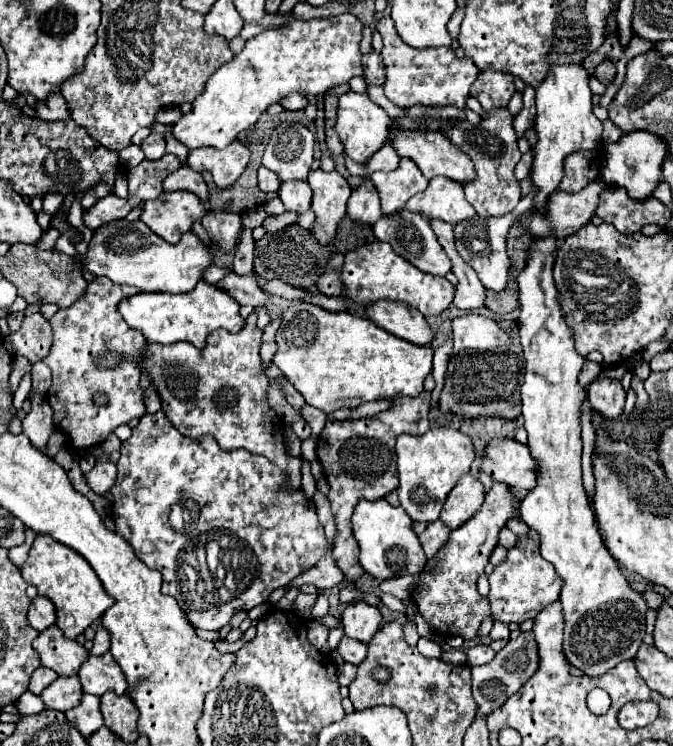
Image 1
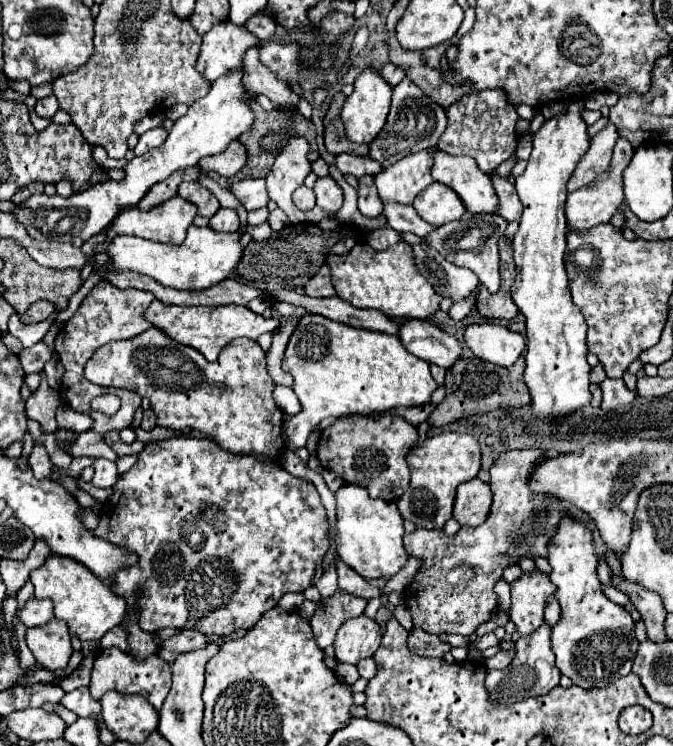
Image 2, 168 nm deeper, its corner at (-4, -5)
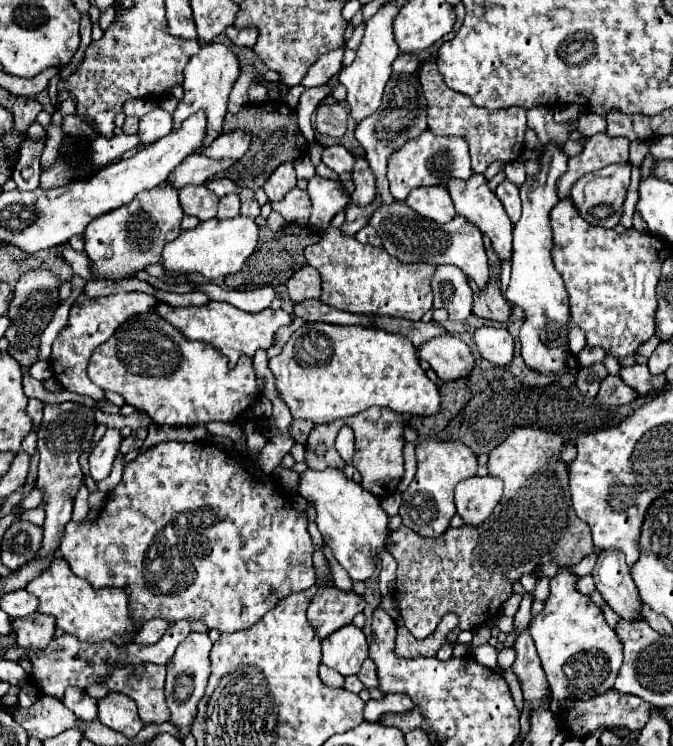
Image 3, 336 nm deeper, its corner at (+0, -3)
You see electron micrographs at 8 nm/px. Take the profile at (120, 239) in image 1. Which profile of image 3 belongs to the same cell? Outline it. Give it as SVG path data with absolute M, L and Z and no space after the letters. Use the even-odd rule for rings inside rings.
M235 216L231 220L205 220L199 222L193 230L183 230L177 240L167 242L161 252L161 266L169 274L201 274L207 280L215 280L219 276L235 274L243 268L245 260L251 256L251 252L257 246L257 232L259 226L253 218L247 216Z

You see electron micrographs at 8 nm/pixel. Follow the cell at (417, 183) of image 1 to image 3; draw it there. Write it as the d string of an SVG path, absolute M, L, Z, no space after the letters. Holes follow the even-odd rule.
M429 130L425 136L411 140L405 144L405 148L397 150L389 158L389 170L387 180L391 186L391 194L395 200L405 200L407 194L417 186L433 186L433 184L445 184L449 178L469 178L473 174L471 162L469 162L469 148L465 140L461 138L443 138L433 136Z

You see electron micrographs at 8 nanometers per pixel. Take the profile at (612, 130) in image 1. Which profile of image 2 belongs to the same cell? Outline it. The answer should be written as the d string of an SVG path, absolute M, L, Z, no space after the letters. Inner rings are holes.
M619 138L613 150L613 162L611 168L601 174L593 184L579 188L575 192L571 192L567 196L567 204L565 204L565 212L567 212L567 226L571 230L589 230L595 228L597 224L605 224L613 218L613 214L619 210L623 198L623 170L629 164L629 158L633 158L633 146L629 142L625 142L625 138Z

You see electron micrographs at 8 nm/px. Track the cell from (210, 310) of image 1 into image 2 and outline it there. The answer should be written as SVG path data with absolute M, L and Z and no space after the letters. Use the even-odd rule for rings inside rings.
M155 300L147 312L145 318L161 328L163 332L167 332L169 338L173 338L179 344L191 346L195 350L199 350L209 362L217 360L219 352L235 338L251 338L257 340L261 334L265 332L273 332L279 326L277 318L263 318L257 316L255 312L251 312L247 306L217 306L217 308L205 308L205 306L167 306L159 300Z

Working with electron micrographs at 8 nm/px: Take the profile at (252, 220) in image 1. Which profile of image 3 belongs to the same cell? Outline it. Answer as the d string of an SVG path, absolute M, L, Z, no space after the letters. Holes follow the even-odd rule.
M293 188L283 200L271 202L271 208L279 212L286 222L293 224L308 224L309 212L311 212L311 200L307 190Z

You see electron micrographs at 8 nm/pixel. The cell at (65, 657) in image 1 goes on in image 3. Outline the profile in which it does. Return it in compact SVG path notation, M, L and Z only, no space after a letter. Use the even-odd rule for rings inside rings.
M35 612L27 618L13 620L13 630L17 634L17 644L21 648L45 650L55 640L55 620L49 614Z

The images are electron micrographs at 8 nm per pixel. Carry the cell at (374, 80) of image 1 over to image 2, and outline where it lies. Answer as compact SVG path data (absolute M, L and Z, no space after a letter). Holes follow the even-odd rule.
M385 64L379 72L381 72L381 76L383 76L391 86L397 86L397 84L405 78L405 70L401 70L401 68L395 66L395 64Z

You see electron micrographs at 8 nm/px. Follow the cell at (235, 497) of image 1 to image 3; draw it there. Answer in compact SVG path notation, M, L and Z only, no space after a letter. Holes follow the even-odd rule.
M177 440L161 442L153 448L149 448L147 452L141 452L133 462L129 462L125 466L121 482L111 492L109 500L101 508L95 522L93 520L89 520L89 522L73 522L71 520L65 526L65 534L59 544L59 556L65 556L71 570L77 576L89 580L95 590L103 590L103 588L111 588L111 586L123 588L129 596L129 616L135 624L145 624L153 618L163 618L167 622L203 620L209 628L215 628L221 634L247 630L257 620L261 620L269 610L273 610L277 606L277 600L281 600L293 592L309 590L311 586L315 586L315 568L311 562L313 544L311 544L311 536L307 532L307 526L309 526L307 514L295 510L295 506L291 504L291 498L287 494L279 492L277 488L279 486L275 484L275 480L269 474L265 474L261 468L257 468L257 464L249 458L239 460L237 452L223 454L223 450L219 450L207 442L177 442Z

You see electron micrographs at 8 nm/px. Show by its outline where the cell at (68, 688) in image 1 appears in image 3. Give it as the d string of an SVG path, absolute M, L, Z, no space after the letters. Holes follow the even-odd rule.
M73 686L73 688L65 690L63 704L69 710L73 710L75 716L81 718L81 720L95 720L97 718L97 700L93 696L89 696L79 686Z

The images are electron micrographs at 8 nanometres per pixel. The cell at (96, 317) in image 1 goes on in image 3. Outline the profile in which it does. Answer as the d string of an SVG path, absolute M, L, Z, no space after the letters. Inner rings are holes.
M119 292L119 294L113 294L113 296L103 296L103 298L89 298L89 296L81 294L71 306L67 326L55 338L53 352L51 352L51 358L49 358L49 362L53 366L55 380L61 384L61 388L71 390L71 392L81 394L81 396L91 396L93 400L103 402L105 392L97 384L93 384L87 376L89 354L99 344L109 340L121 324L125 324L127 320L131 320L139 314L149 312L153 308L153 304L157 304L157 298L151 296L151 294L145 294L145 292Z

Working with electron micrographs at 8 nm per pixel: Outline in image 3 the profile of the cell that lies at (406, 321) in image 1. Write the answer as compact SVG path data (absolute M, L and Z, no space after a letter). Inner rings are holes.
M437 336L423 342L417 350L419 358L429 362L443 382L469 376L475 366L475 358L469 346L457 336Z

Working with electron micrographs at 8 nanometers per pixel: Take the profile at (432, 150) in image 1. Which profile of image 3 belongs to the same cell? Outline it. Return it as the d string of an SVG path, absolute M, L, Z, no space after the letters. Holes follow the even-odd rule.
M471 174L471 178L467 180L449 180L447 182L447 190L453 198L455 210L457 214L469 218L473 224L479 226L479 230L491 238L491 244L499 256L499 260L503 262L505 258L511 258L511 230L513 230L513 222L509 220L503 204L499 202L499 198L495 196L495 192L487 186L487 180L483 174Z

